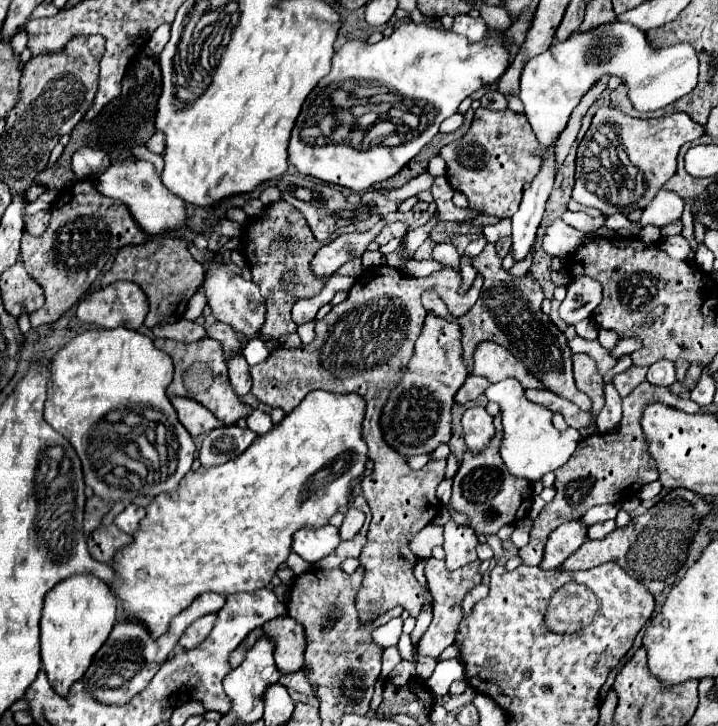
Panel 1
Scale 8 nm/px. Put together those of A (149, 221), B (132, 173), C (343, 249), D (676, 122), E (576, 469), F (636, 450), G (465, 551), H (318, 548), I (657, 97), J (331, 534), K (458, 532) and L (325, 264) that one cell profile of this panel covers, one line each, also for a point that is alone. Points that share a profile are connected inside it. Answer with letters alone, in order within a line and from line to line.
A B
C L
D
E F
G K
H J
I

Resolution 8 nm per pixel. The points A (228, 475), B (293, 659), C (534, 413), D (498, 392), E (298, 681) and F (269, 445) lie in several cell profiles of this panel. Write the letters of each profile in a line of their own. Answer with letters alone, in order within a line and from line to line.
A F
B
C D
E

